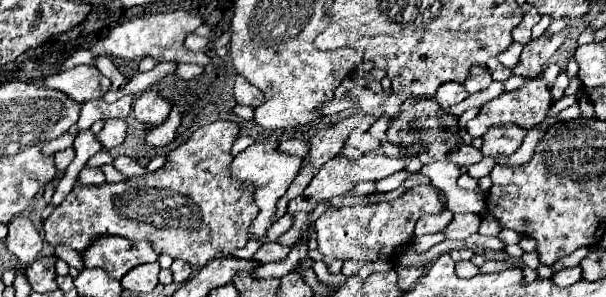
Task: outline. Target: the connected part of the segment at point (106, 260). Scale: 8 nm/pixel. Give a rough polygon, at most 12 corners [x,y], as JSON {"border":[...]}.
{"border":[[102,236],[82,252],[120,280],[130,268],[156,262],[146,240]]}

